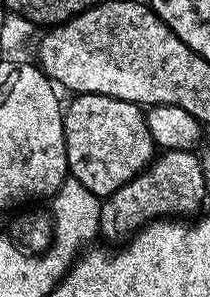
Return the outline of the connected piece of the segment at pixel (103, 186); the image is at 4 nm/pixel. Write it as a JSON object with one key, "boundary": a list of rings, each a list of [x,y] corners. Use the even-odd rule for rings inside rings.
{"boundary":[[[78,94],[70,99],[63,110],[69,173],[87,192],[104,200],[139,176],[155,157],[145,110],[136,102],[102,94]]]}

